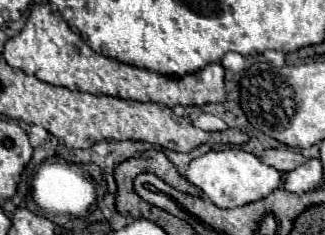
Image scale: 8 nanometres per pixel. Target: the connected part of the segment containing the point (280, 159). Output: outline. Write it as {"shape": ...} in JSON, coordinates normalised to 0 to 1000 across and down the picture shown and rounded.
{"shape":[[[822,634],[822,643],[809,643],[803,685],[815,702],[846,711],[865,736],[883,736],[883,728],[902,728],[908,711],[920,711],[926,694],[938,694],[938,668],[926,651],[889,643],[889,634]]]}

